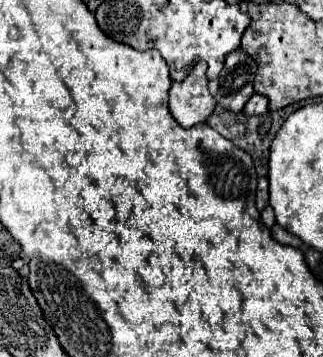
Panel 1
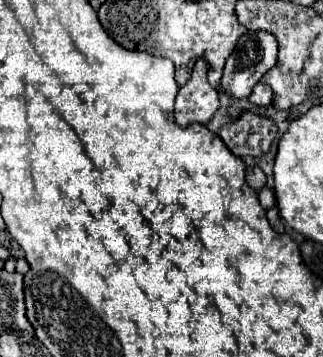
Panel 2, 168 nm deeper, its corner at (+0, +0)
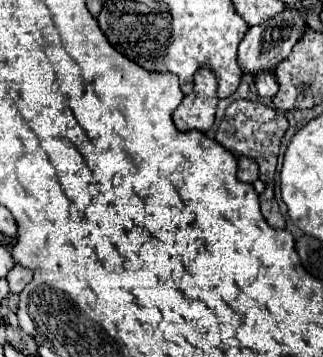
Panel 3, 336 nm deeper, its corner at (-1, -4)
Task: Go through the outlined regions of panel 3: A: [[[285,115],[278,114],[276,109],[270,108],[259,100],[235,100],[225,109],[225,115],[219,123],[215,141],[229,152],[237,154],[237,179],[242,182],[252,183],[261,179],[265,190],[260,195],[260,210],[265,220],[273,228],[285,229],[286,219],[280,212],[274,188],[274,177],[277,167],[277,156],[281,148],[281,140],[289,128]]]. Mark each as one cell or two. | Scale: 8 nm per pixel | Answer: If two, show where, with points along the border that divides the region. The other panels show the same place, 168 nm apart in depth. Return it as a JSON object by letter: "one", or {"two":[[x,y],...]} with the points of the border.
{"A":{"two":[[237,155],[248,155],[256,163],[259,178]]}}

